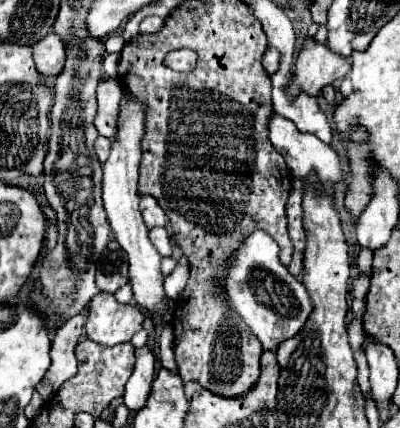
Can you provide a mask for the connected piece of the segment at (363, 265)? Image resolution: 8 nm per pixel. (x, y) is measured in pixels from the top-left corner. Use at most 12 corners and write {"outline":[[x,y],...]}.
{"outline":[[360,250],[356,266],[360,274],[372,268],[370,250]]}

